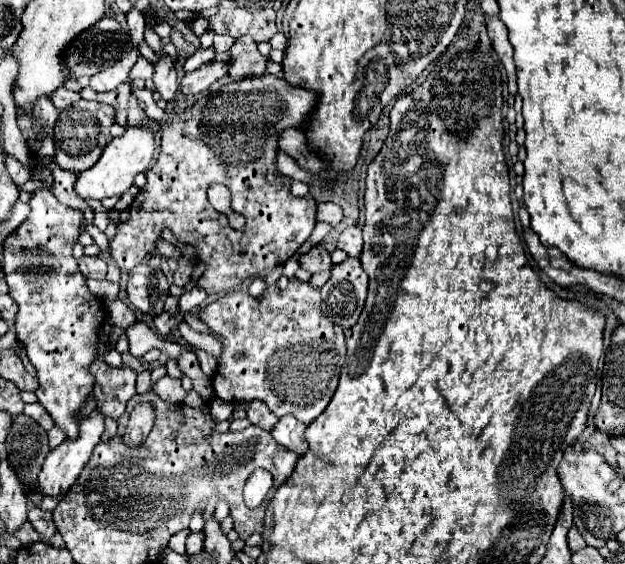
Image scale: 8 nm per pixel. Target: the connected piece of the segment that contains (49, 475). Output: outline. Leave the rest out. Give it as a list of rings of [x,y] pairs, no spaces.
[[[97,411],[95,415],[85,417],[85,423],[81,423],[81,439],[63,443],[45,457],[37,477],[39,491],[47,497],[65,497],[89,461],[93,447],[97,441],[101,441],[101,435],[103,415]]]

